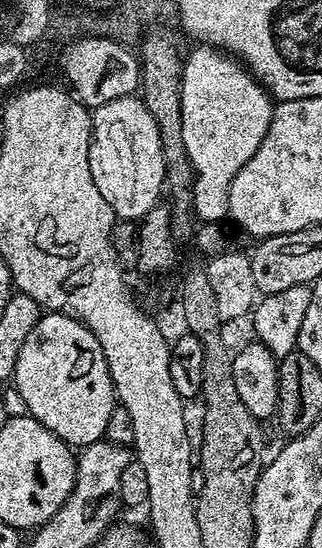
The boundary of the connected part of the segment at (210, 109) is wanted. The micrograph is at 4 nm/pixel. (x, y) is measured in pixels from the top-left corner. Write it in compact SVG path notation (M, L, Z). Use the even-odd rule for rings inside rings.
M200 44L197 50L187 51L180 71L180 91L182 92L182 140L192 161L196 179L192 185L192 213L201 223L223 223L228 218L230 184L234 176L258 152L267 129L270 128L274 102L267 90L257 82L243 62L229 56L215 46Z

